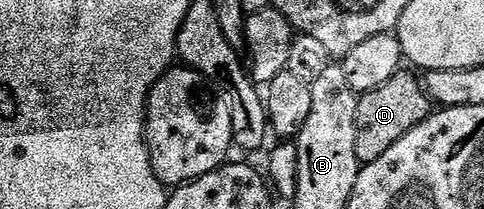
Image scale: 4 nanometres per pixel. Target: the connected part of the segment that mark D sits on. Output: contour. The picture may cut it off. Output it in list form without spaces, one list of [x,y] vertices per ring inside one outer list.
[[[407,72],[390,76],[390,80],[386,80],[386,84],[382,84],[382,88],[374,88],[370,92],[359,95],[356,100],[354,152],[360,163],[367,164],[378,160],[378,156],[382,156],[382,152],[387,152],[389,148],[394,148],[394,144],[398,140],[402,140],[402,136],[406,136],[406,132],[418,128],[418,124],[425,122],[429,114],[433,113],[433,110],[434,103],[429,98],[428,93],[424,91],[423,81],[419,77],[415,78],[414,75],[407,74]]]

